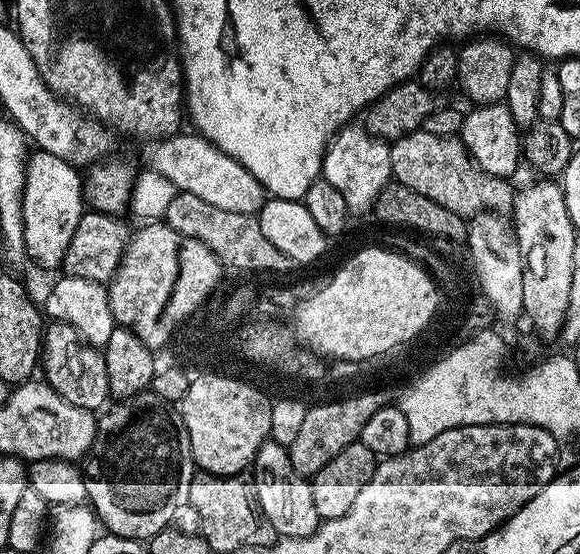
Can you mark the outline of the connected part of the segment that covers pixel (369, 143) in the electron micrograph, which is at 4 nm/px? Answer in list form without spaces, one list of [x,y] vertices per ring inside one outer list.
[[[349,123],[330,139],[322,159],[321,176],[344,196],[351,214],[367,213],[373,208],[380,192],[391,182],[391,153],[389,144],[366,130],[363,124]]]

